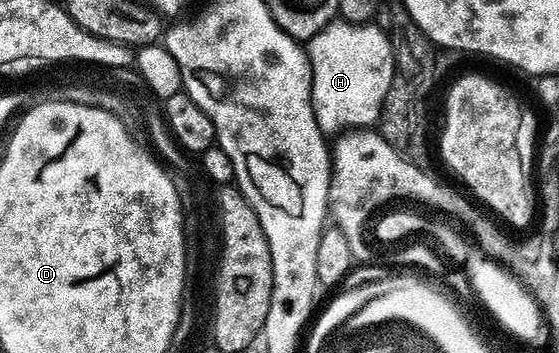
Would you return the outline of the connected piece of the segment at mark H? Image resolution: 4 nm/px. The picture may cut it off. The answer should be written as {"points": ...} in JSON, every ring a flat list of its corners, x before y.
{"points":[[335,19,310,38,305,46,312,71,312,107,323,134,342,135,347,131,362,131,381,118,386,96,394,82,394,45,391,38,386,38,376,26,374,23,352,25]]}

